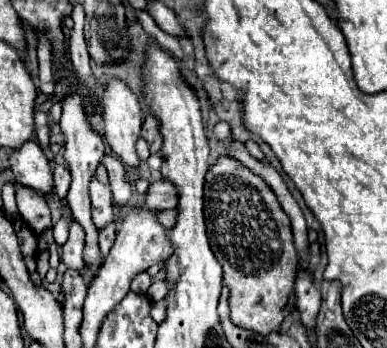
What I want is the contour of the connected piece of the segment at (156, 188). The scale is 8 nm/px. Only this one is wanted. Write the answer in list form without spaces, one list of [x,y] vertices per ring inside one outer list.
[[[165,181],[151,183],[149,191],[143,197],[149,209],[175,209],[177,207],[177,191],[173,191],[173,185]]]

